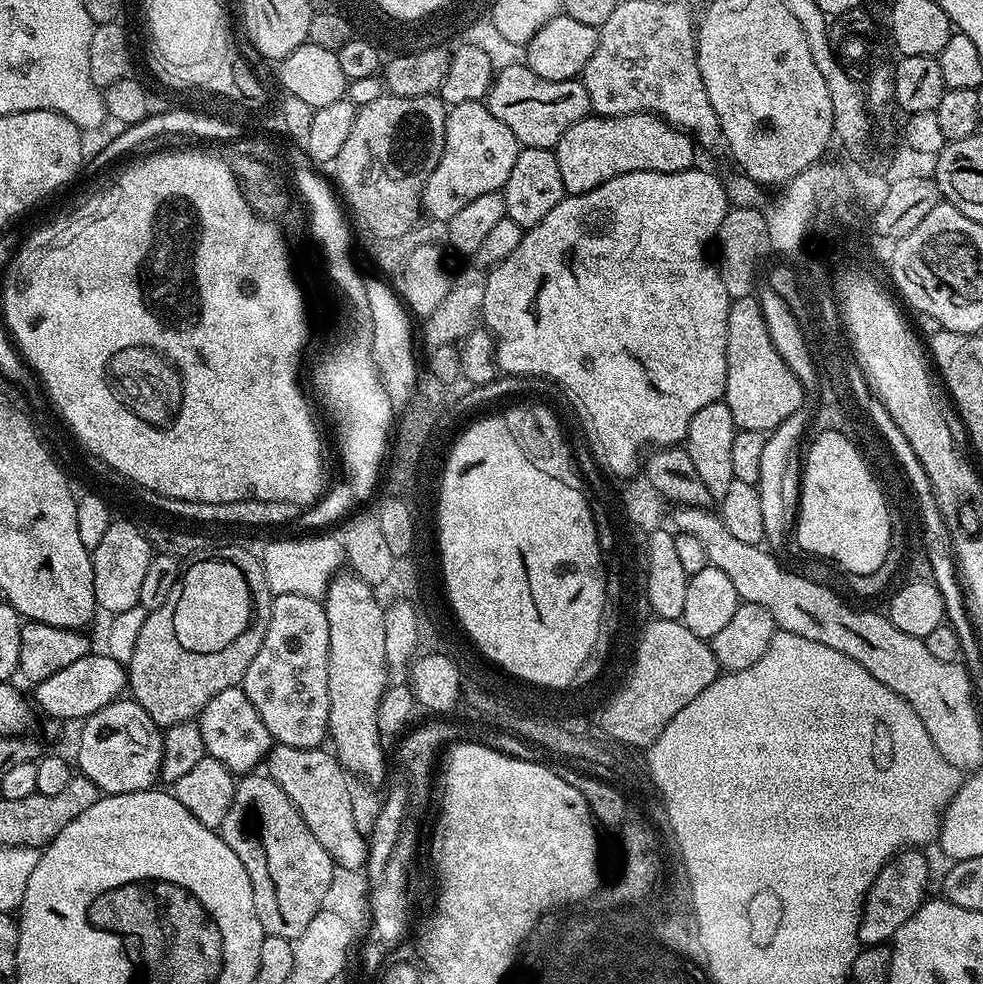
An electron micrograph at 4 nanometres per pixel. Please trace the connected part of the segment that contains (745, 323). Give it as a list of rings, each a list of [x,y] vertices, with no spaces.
[[[755,295],[735,297],[729,303],[726,318],[726,390],[722,400],[730,406],[737,429],[758,430],[765,434],[773,432],[782,422],[786,422],[786,418],[797,415],[805,407],[804,388],[805,385],[790,370],[782,354],[778,354],[759,299]]]

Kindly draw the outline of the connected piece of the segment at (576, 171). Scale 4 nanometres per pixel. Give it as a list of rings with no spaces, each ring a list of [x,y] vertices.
[[[635,112],[629,116],[597,116],[589,114],[584,119],[574,122],[566,134],[555,146],[555,154],[558,158],[558,171],[562,174],[564,191],[569,196],[577,196],[583,192],[594,190],[610,178],[618,178],[622,174],[631,172],[681,172],[693,167],[697,163],[697,145],[687,132],[674,127],[667,120],[661,120],[659,116],[651,112]]]

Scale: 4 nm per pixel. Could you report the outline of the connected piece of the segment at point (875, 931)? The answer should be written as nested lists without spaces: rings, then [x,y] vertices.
[[[908,846],[882,866],[878,878],[870,886],[864,899],[864,909],[860,915],[861,945],[883,944],[895,937],[897,930],[920,909],[926,899],[924,891],[928,888],[928,860],[923,851]]]

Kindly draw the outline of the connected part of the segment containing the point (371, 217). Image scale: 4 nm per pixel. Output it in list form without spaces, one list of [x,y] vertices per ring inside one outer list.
[[[385,94],[382,98],[356,109],[354,126],[350,129],[342,150],[338,150],[338,158],[332,160],[330,171],[335,191],[346,205],[351,223],[356,228],[360,227],[365,237],[401,238],[417,226],[421,219],[419,216],[422,216],[424,187],[444,153],[448,109],[449,105],[436,94],[418,98]]]

